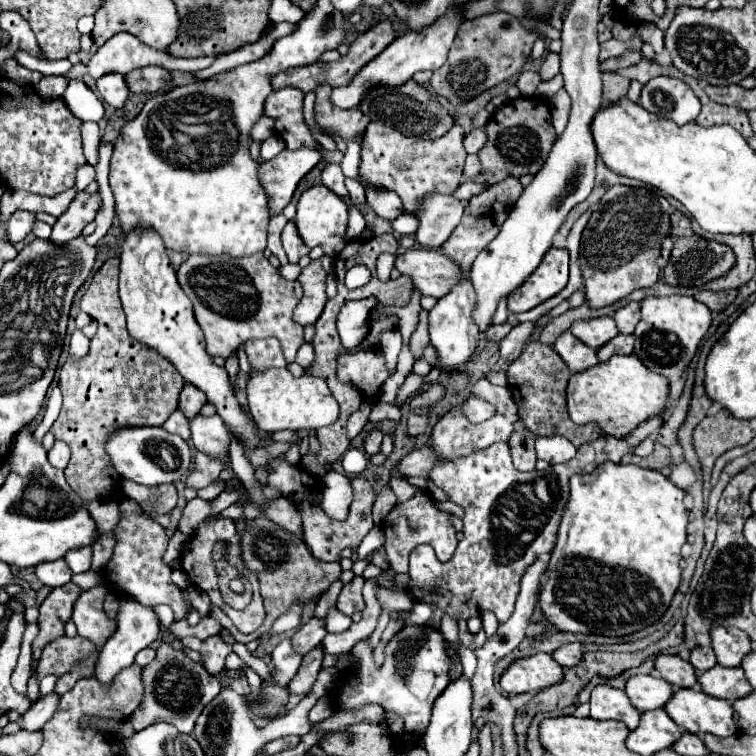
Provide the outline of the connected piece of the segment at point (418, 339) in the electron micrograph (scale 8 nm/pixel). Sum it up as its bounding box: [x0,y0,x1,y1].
[410,309,430,359]

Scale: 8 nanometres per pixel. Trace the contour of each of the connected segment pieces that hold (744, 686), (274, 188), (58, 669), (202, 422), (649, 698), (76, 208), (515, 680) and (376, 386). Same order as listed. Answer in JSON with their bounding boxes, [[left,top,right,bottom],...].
[[698,665,754,701],[258,147,322,215],[26,637,94,703],[190,415,230,461],[624,675,674,713],[50,193,102,243],[500,653,564,693],[336,349,388,399]]

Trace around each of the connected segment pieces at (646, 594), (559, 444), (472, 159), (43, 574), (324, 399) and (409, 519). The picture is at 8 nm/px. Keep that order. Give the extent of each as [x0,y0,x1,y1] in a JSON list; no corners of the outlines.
[[540,463,688,637],[536,435,576,463],[464,155,480,179],[36,559,72,587],[248,369,338,433],[382,493,456,573]]

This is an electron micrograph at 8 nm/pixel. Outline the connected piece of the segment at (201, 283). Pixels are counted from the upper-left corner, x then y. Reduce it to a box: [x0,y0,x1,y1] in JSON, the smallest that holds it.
[178,253,304,363]

